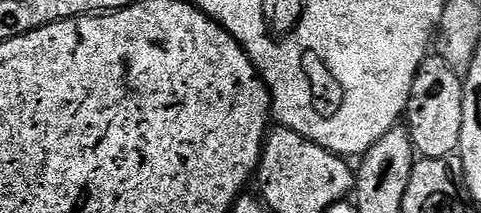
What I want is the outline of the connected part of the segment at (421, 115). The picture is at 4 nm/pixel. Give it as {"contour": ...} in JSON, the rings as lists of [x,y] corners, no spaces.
{"contour":[[[428,55],[421,63],[413,79],[405,114],[406,128],[420,158],[432,157],[442,161],[450,158],[450,153],[452,156],[458,150],[465,107],[463,83],[464,78],[457,76],[453,67],[449,67],[449,63],[445,63],[445,59],[441,59],[438,55]]]}

